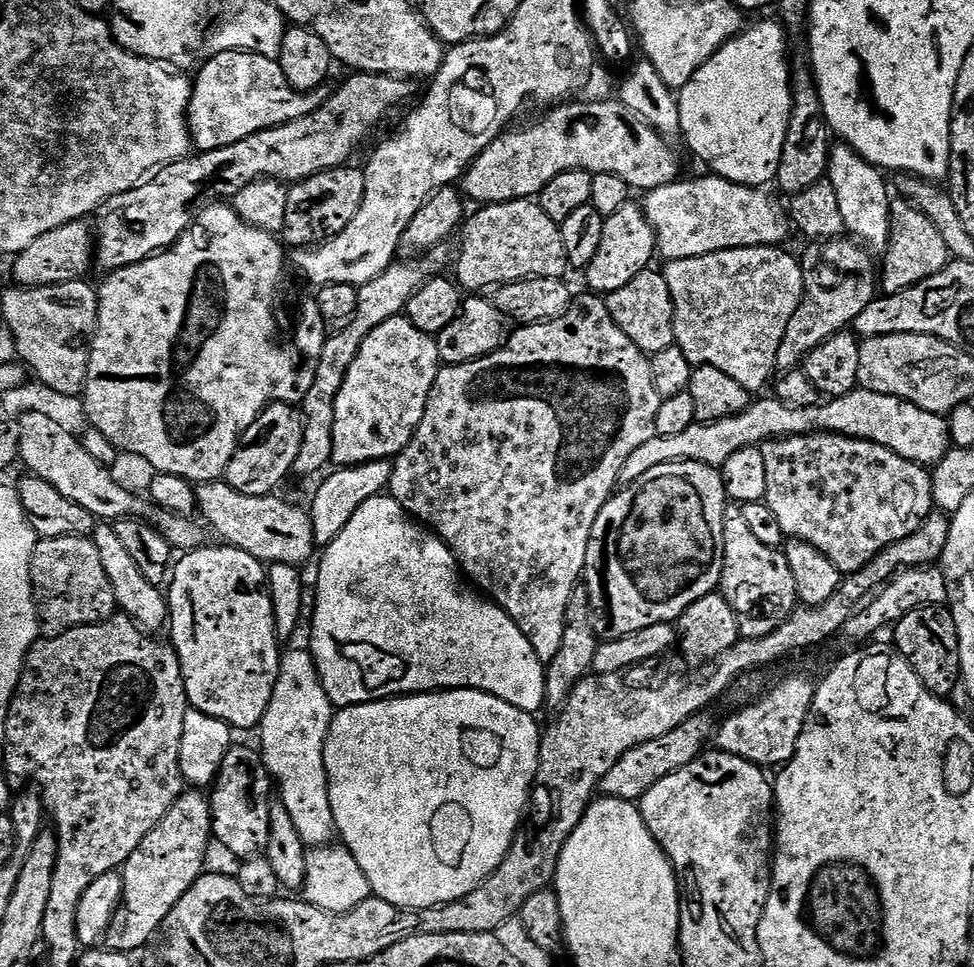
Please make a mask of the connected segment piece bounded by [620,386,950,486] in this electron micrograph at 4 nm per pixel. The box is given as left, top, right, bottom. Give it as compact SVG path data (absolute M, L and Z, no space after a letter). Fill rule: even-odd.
M857 386L844 396L825 399L823 402L805 408L792 408L781 400L769 398L749 403L742 414L722 418L713 424L692 424L682 434L655 436L650 442L638 446L626 466L622 466L620 484L633 484L642 474L654 470L654 466L673 464L675 460L693 460L720 468L732 454L746 447L757 447L766 440L778 440L782 436L808 436L812 432L836 432L839 436L849 436L859 440L869 440L875 444L894 450L902 458L915 464L935 466L939 464L950 447L948 421L944 416L922 410L902 398L871 392Z

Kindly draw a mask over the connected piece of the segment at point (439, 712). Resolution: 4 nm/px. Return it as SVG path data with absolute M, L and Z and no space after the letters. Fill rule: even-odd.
M473 688L394 696L386 700L370 701L368 704L350 705L333 715L324 747L330 810L334 814L336 832L344 839L341 840L343 847L354 854L375 895L399 908L438 908L441 904L466 898L484 879L494 874L494 870L498 870L530 808L536 771L540 765L542 739L542 728L536 725L536 719L531 712L518 710L518 706L510 706L510 702L503 703L502 698L494 698Z

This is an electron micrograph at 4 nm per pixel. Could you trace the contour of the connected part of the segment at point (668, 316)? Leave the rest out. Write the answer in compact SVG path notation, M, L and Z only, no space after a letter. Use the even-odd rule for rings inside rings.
M652 266L645 268L642 274L638 274L638 278L626 282L622 290L614 290L606 296L608 313L618 330L622 330L622 334L626 334L626 338L630 338L630 342L634 342L634 346L638 346L638 350L649 357L676 343L674 298L670 294L670 286L666 286L663 271L656 269L655 272L654 269Z

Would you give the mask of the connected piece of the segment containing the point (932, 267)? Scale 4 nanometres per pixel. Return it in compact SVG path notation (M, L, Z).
M899 198L892 201L890 214L890 242L888 251L883 253L882 288L885 293L899 294L915 284L920 284L926 278L938 274L949 264L950 257L946 250L946 242L942 242L942 234L938 234L934 222L926 218L918 209L907 200Z

